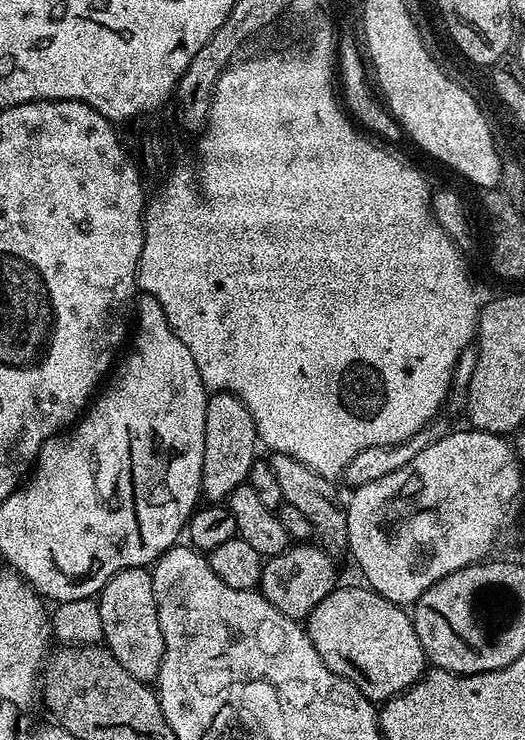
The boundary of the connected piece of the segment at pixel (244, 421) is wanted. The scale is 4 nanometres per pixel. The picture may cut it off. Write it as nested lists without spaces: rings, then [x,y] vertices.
[[[218,392],[209,395],[208,405],[206,406],[206,427],[203,435],[202,482],[200,483],[201,495],[205,501],[212,504],[221,503],[238,486],[247,483],[253,462],[258,456],[256,448],[258,449],[259,444],[254,418],[247,406],[235,394],[232,392]]]

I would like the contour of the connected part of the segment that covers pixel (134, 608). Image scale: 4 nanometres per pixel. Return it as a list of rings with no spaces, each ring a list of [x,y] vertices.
[[[147,567],[127,568],[114,574],[114,578],[110,578],[104,589],[98,594],[98,603],[101,612],[102,634],[104,635],[103,643],[108,651],[134,678],[145,682],[155,681],[159,677],[162,666],[164,639],[162,638],[162,626],[158,622],[158,606],[154,598],[151,571]]]

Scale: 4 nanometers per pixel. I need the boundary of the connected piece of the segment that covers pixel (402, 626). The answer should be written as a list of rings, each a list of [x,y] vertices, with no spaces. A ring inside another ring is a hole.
[[[337,586],[326,598],[322,598],[322,602],[318,602],[318,606],[314,606],[314,610],[308,615],[306,631],[310,642],[314,642],[314,650],[318,650],[322,662],[326,662],[326,666],[334,670],[334,674],[354,682],[354,686],[358,686],[358,690],[362,690],[362,694],[369,700],[383,702],[407,692],[424,675],[424,647],[422,642],[418,642],[411,615],[401,605],[382,598],[382,594],[373,592],[367,586],[359,587]]]

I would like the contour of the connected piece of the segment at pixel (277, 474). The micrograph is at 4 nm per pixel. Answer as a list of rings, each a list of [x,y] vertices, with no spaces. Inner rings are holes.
[[[281,452],[271,457],[274,478],[278,478],[278,487],[284,495],[284,503],[292,504],[312,523],[315,539],[319,547],[329,554],[348,552],[348,513],[345,505],[336,501],[336,484],[327,480],[318,470],[310,470],[310,466],[298,462],[298,458],[290,458]]]

